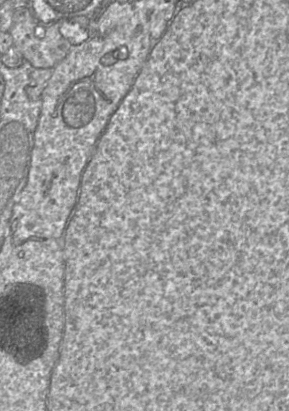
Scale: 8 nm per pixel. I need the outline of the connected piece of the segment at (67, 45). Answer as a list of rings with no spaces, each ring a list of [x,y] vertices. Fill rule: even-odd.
[[[26,6],[14,10],[13,24],[9,33],[13,38],[13,47],[22,54],[24,60],[35,68],[53,68],[70,50],[88,38],[89,21],[87,16],[77,16],[41,22]]]

